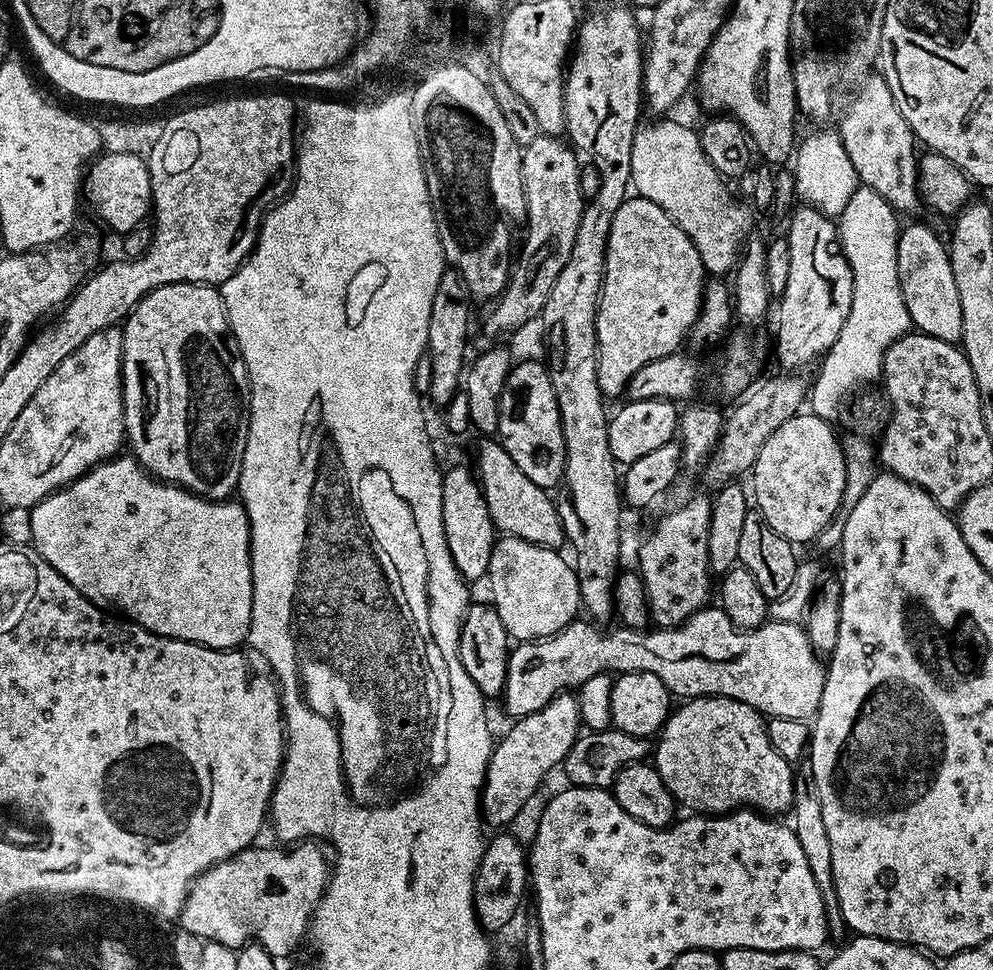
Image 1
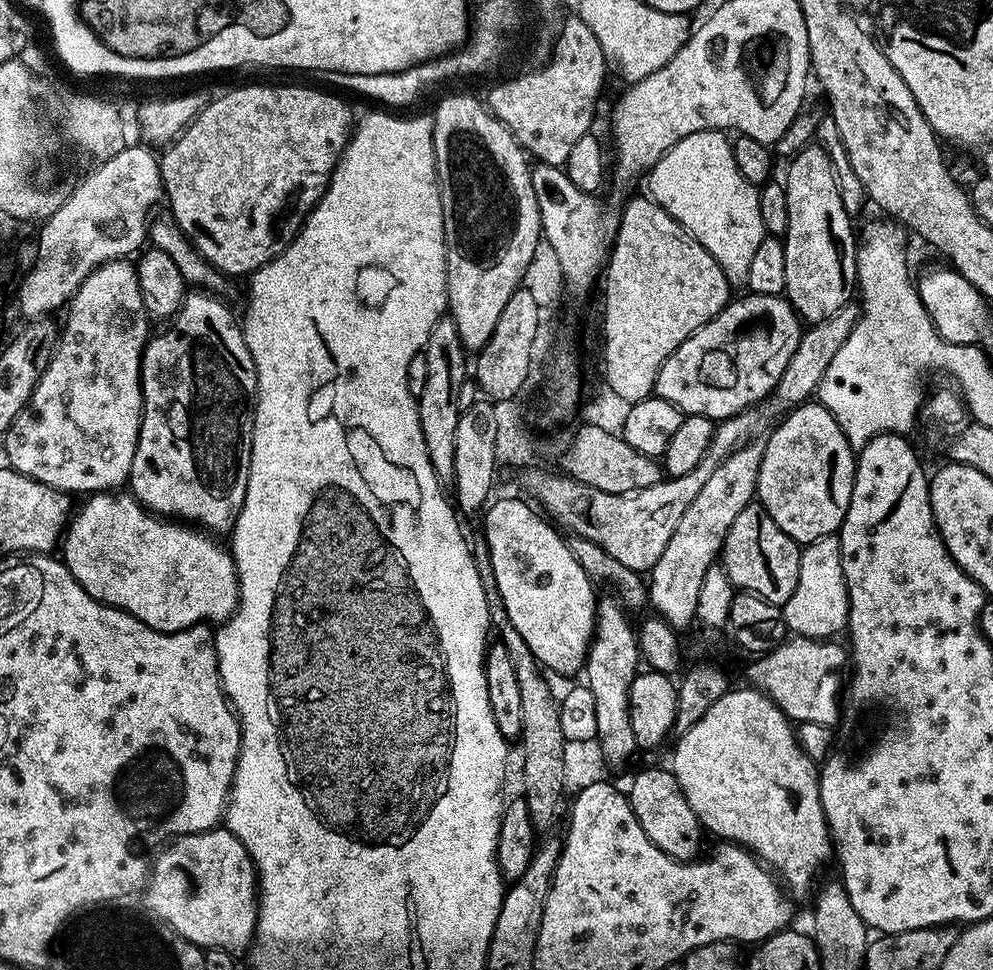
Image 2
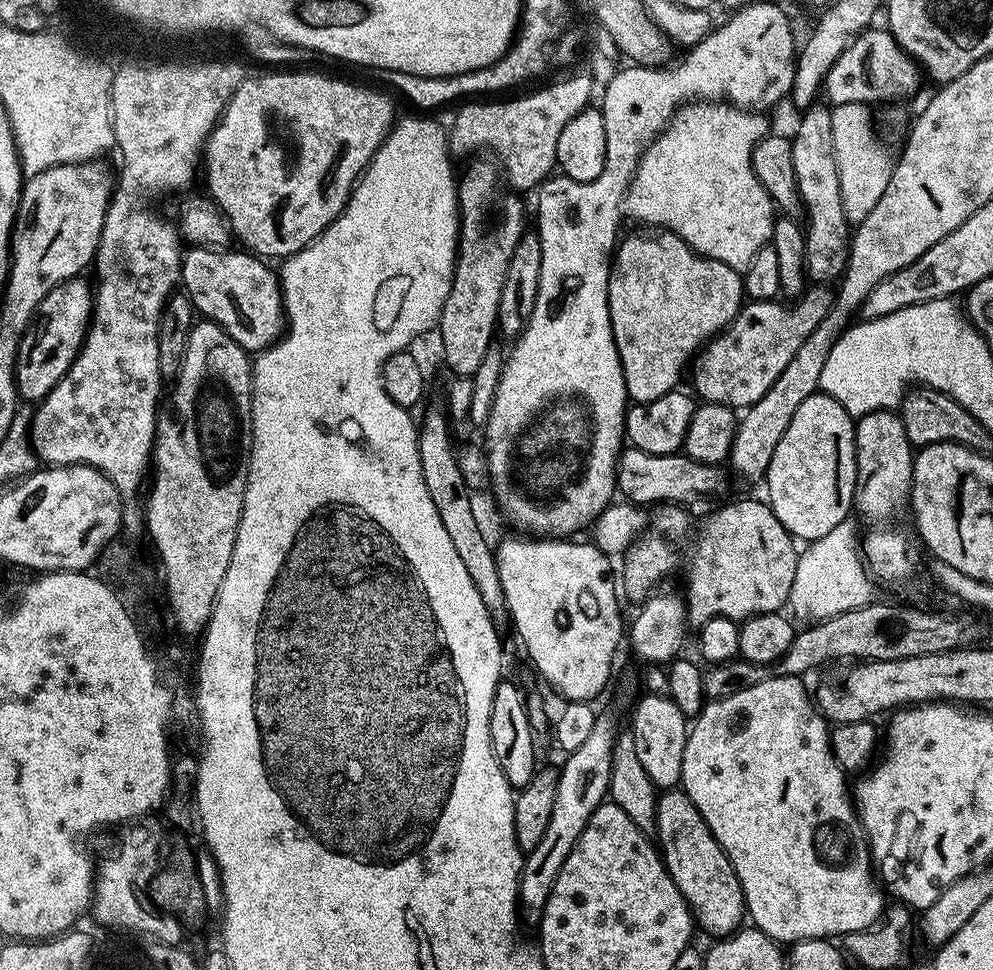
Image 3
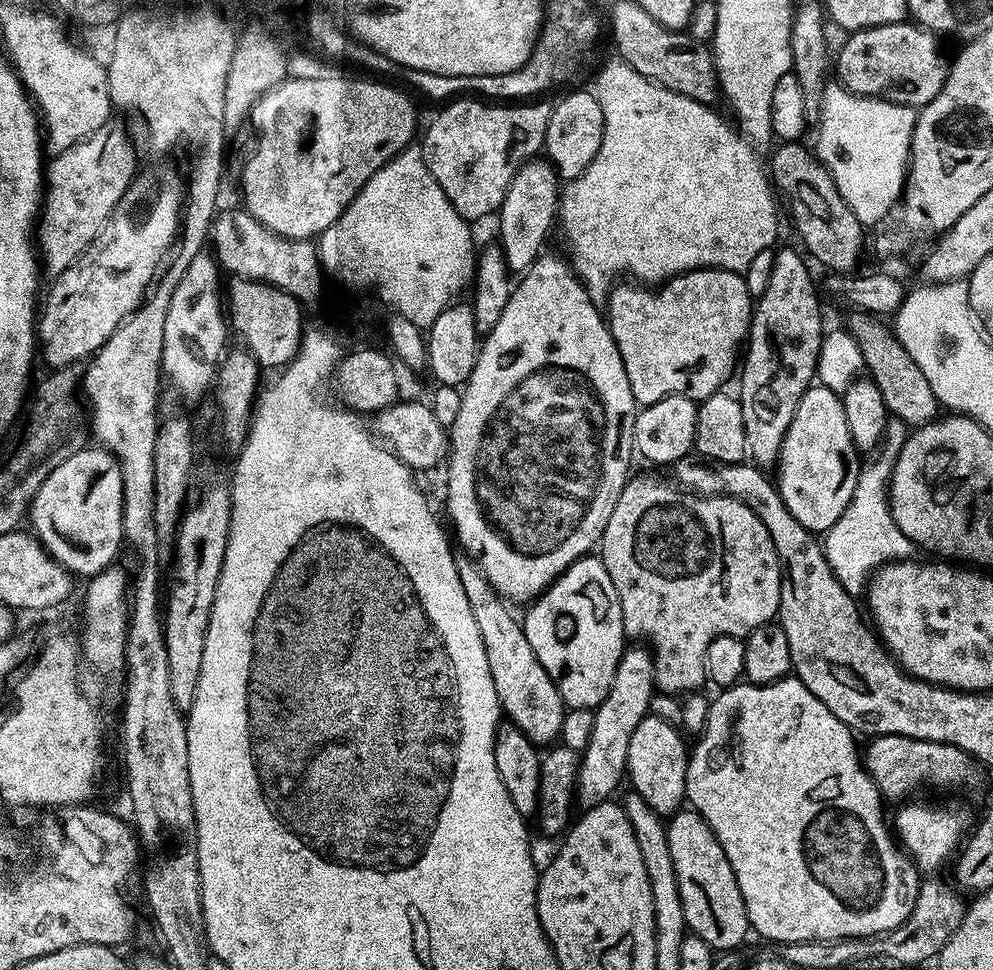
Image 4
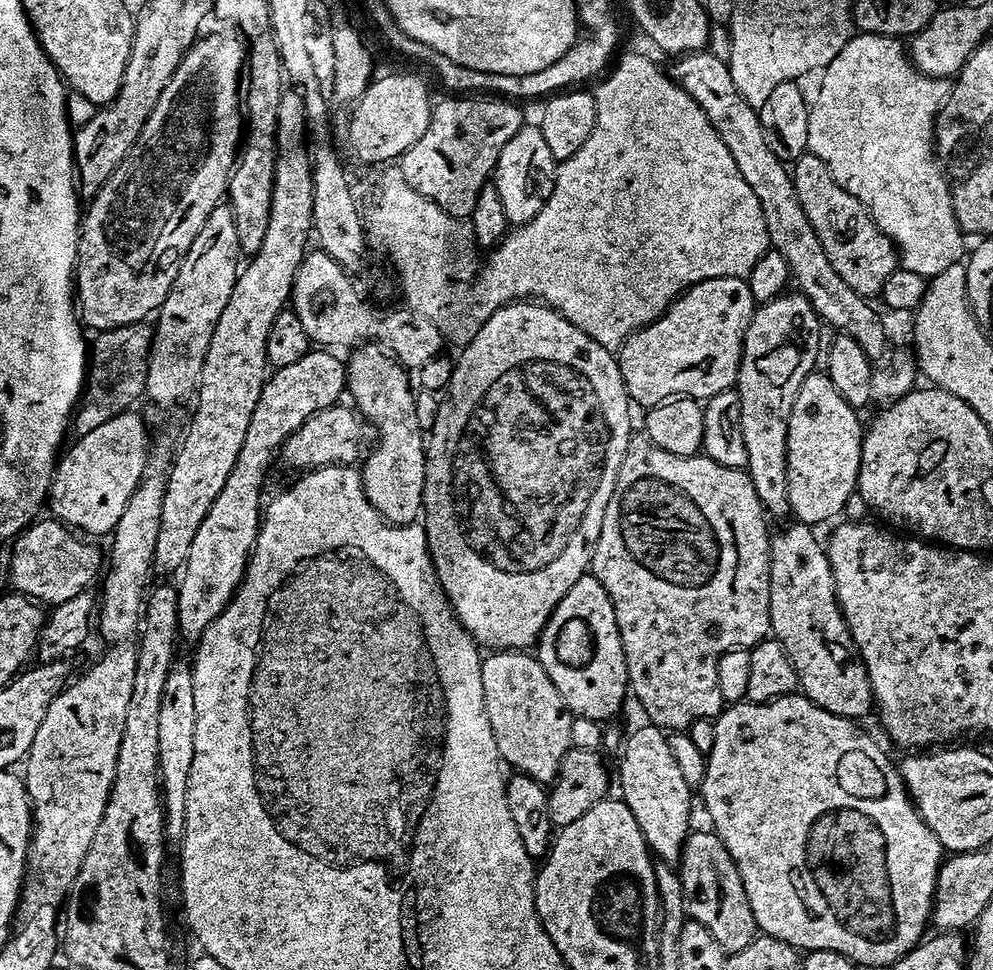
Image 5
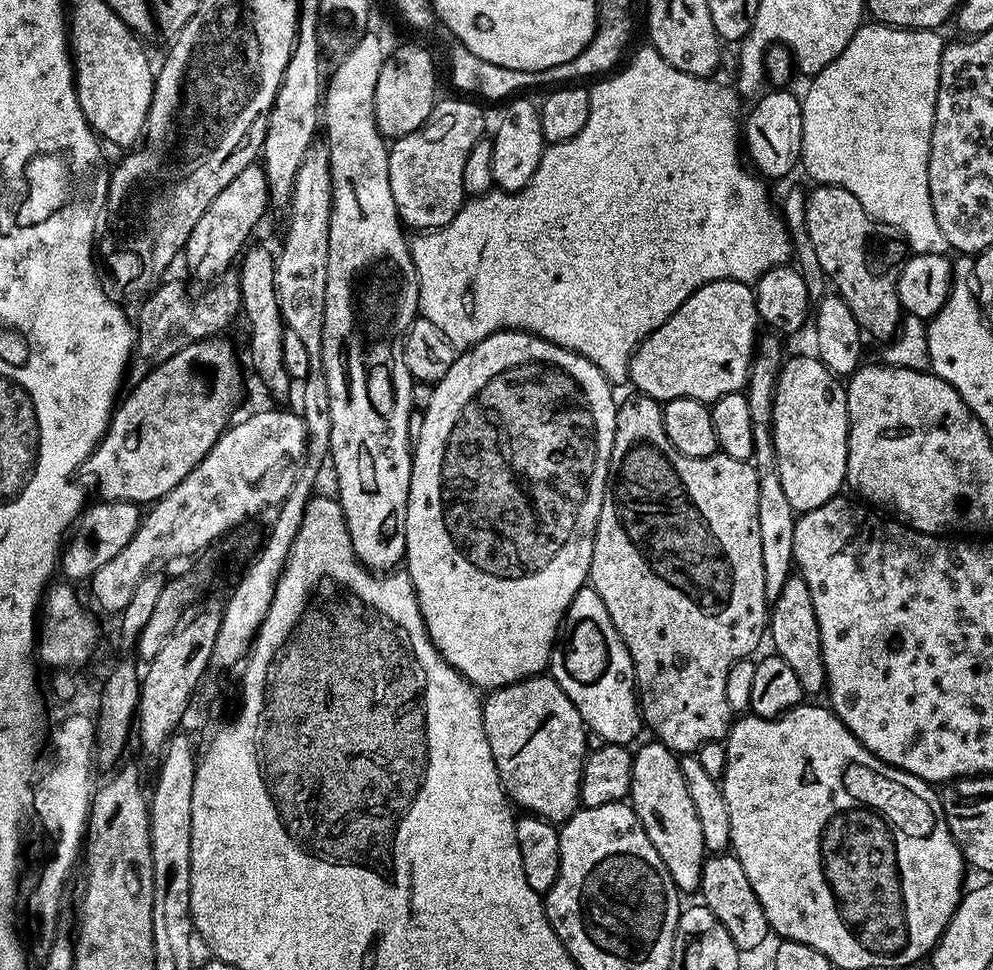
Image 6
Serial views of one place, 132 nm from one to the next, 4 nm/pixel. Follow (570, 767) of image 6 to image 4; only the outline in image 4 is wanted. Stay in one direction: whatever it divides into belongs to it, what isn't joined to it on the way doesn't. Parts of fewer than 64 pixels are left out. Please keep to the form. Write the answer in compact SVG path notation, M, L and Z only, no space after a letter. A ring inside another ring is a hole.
M460 554L456 556L456 569L458 578L462 578L462 590L466 590L466 602L470 602L470 610L474 613L474 622L478 622L482 646L486 646L486 662L490 662L490 678L494 678L494 690L503 715L533 744L551 745L560 735L566 711L556 683L550 674L546 674L542 662L538 662L524 633L523 623L512 617L508 609L511 607L497 595L479 567L467 555Z

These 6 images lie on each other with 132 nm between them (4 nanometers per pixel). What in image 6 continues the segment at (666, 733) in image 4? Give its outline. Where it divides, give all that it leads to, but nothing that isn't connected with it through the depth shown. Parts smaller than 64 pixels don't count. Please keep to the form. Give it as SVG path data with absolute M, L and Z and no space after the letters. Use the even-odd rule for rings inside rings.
M651 743L635 749L632 757L630 803L650 842L654 842L658 858L666 862L666 870L670 870L670 878L676 887L684 894L695 893L700 887L706 859L698 814L695 813L694 802L691 801L690 790L684 781L677 753L665 744Z

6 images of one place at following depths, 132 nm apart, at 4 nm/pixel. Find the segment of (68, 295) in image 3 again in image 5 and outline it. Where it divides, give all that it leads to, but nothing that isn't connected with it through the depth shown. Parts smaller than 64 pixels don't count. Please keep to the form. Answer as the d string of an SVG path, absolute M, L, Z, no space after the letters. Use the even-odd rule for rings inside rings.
M212 32L209 36L203 36L201 35L189 46L188 51L178 62L178 70L174 70L170 82L166 82L166 90L162 90L142 134L134 142L132 149L128 151L124 161L117 166L114 174L110 174L108 181L101 186L95 196L87 201L86 207L83 209L80 222L80 240L76 243L74 296L78 301L78 315L87 327L89 324L90 327L96 328L95 330L103 330L117 328L123 324L139 324L147 321L167 298L174 278L178 278L180 261L190 250L194 238L198 238L198 230L202 230L206 218L210 218L210 214L225 199L228 180L232 176L232 169L236 167L238 149L242 144L242 129L246 124L246 116L242 111L242 96L241 93L240 96L236 93L239 88L240 91L242 88L242 73L246 68L246 44L243 39L240 41L232 32Z

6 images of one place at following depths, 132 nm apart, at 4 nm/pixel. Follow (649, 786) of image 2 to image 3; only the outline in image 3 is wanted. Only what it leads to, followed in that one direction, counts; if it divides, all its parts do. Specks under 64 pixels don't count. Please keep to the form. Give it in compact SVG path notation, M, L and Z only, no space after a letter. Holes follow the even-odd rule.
M664 790L656 798L656 830L658 848L662 853L664 865L668 867L670 878L678 886L682 898L688 903L688 909L692 911L692 918L697 929L709 932L712 938L727 938L737 931L745 923L746 909L744 907L744 895L742 886L738 882L738 874L734 874L734 866L730 858L718 846L710 826L698 814L698 806L690 802L690 798L682 790Z

